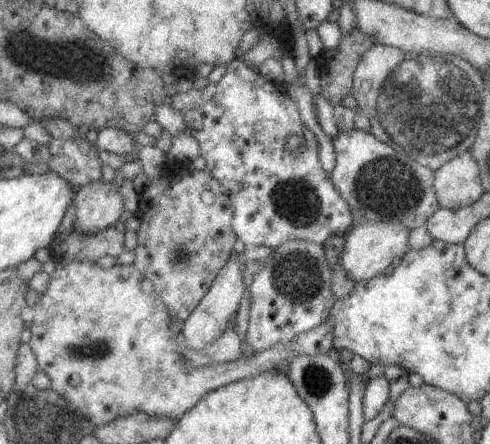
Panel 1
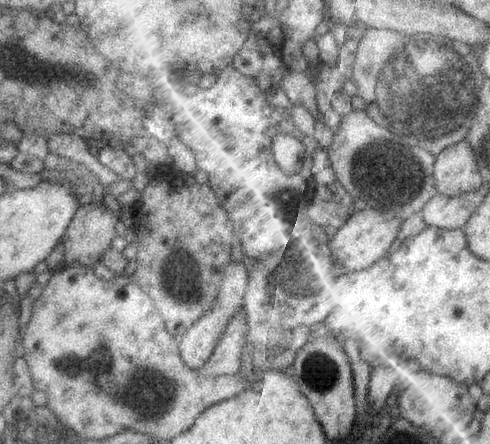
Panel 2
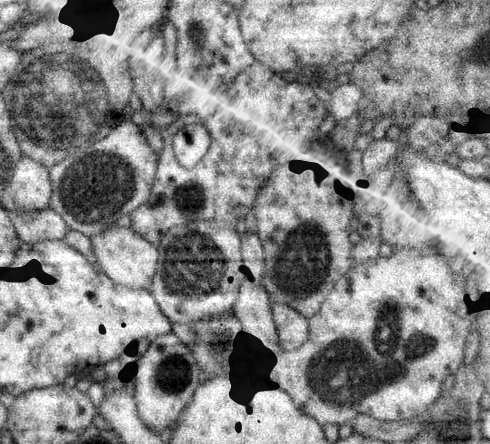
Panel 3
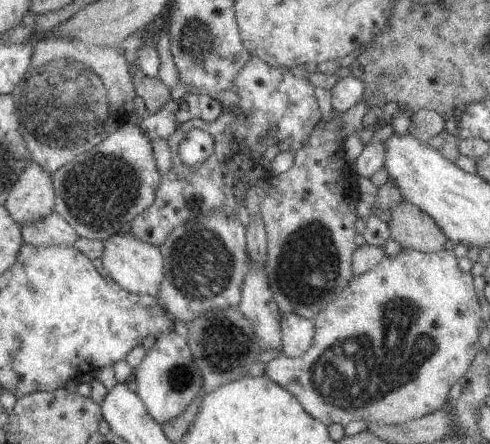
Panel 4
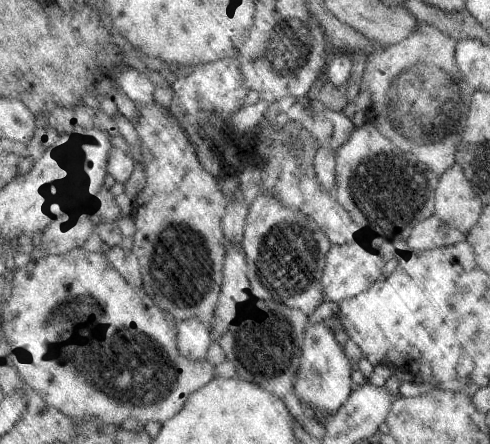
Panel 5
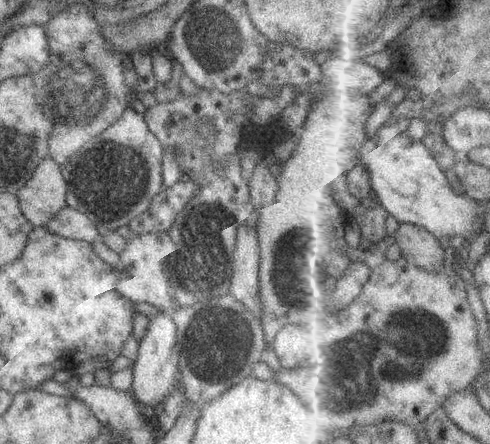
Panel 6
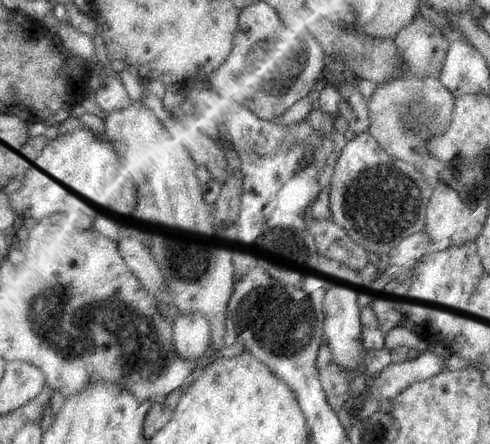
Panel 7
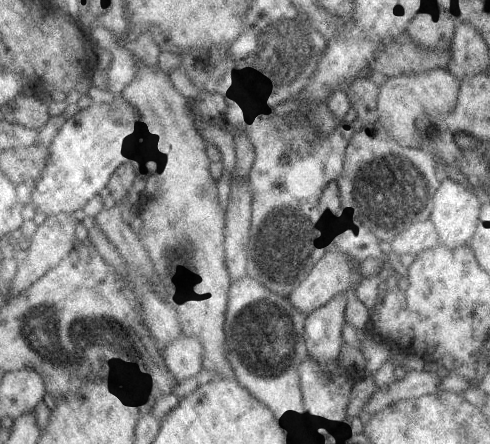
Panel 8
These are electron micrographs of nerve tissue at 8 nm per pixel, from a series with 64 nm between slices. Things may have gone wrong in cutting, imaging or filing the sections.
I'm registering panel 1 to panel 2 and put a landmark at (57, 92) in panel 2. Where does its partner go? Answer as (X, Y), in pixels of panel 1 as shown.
(56, 77)

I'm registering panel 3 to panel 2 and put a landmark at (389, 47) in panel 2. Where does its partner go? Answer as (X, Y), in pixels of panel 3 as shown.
(95, 59)

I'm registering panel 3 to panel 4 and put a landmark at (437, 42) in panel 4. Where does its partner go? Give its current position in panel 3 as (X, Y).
(441, 45)

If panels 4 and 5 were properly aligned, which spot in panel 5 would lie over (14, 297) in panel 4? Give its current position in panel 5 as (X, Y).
(475, 297)

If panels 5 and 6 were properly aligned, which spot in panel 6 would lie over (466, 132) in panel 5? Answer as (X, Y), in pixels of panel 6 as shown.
(32, 121)

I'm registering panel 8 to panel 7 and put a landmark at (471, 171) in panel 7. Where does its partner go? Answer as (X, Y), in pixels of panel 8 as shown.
(477, 161)

